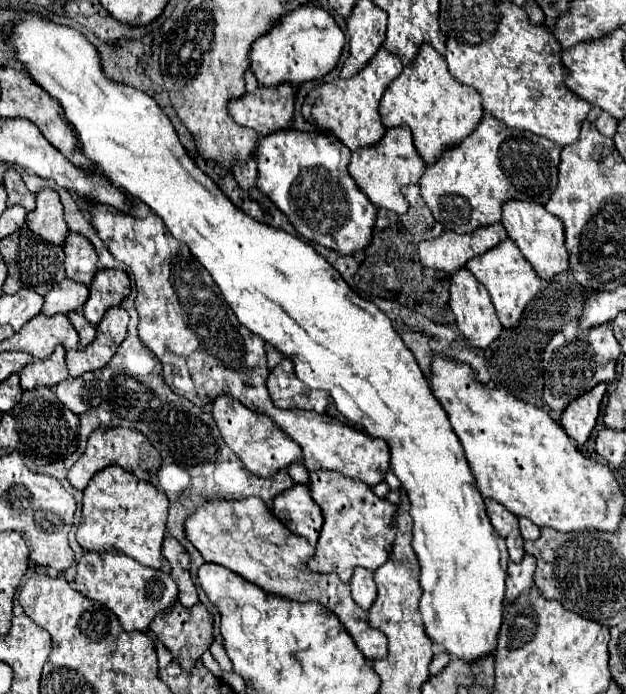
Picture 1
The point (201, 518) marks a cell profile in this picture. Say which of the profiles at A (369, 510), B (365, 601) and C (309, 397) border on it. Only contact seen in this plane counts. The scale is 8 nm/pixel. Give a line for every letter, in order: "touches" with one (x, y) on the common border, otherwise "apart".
A: touches (321, 572)
B: touches (353, 599)
C: apart

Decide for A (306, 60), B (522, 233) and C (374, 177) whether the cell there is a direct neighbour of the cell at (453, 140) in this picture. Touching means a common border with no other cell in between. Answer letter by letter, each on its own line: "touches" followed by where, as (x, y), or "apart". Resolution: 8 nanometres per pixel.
A: apart
B: apart
C: touches (412, 142)

